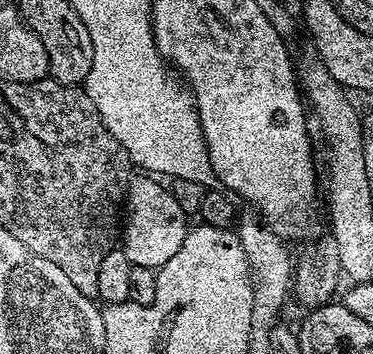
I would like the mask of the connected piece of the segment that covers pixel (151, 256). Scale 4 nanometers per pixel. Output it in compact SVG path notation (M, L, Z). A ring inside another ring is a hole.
M140 174L128 186L133 203L133 223L132 229L123 236L122 250L134 267L159 270L166 262L170 262L170 258L174 258L174 254L178 254L178 249L190 231L189 213L178 206L178 198L174 198L171 187L164 185L163 188L159 183L163 184L151 175Z

